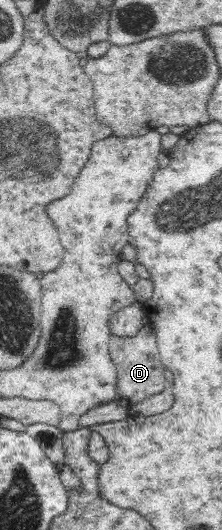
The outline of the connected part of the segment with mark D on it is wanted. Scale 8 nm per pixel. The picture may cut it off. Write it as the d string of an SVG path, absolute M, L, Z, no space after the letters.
M143 326L133 337L112 335L108 347L117 370L114 401L119 405L133 410L149 396L169 389L169 384L165 380L165 368L158 353L156 336L149 326Z

